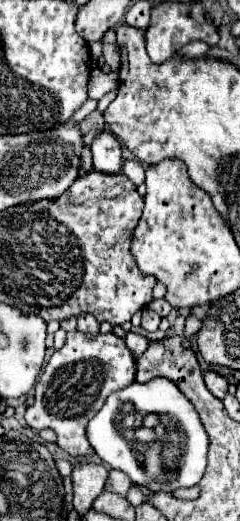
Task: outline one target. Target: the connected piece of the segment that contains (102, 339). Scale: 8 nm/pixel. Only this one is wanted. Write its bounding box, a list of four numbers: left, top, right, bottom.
[26,330,136,458]

